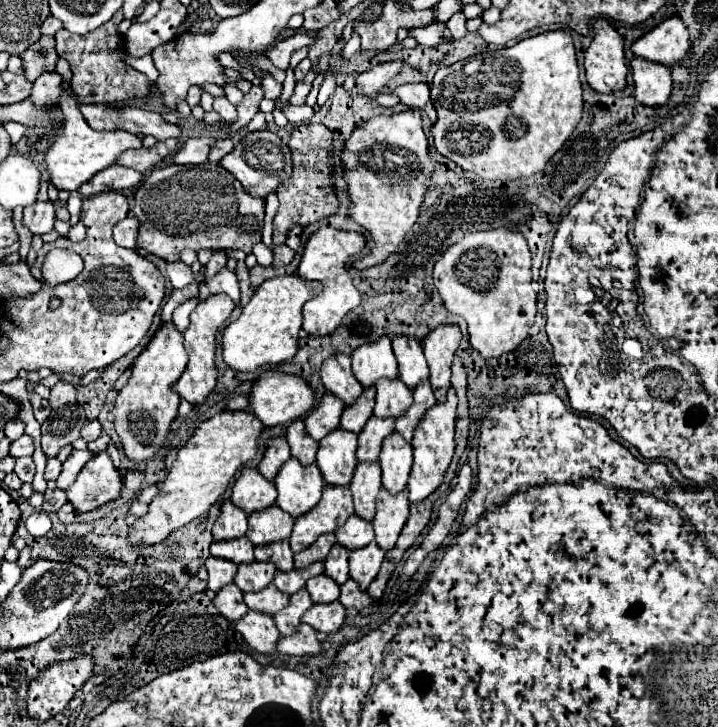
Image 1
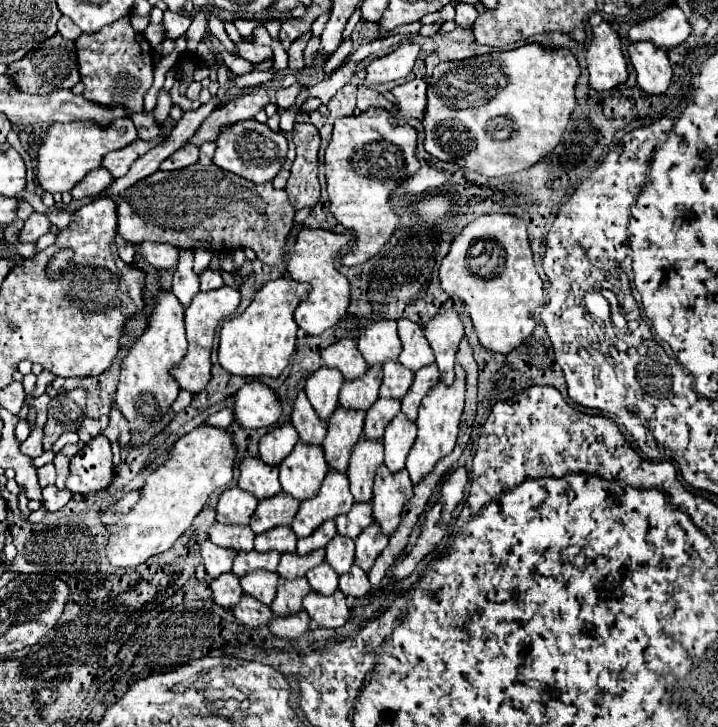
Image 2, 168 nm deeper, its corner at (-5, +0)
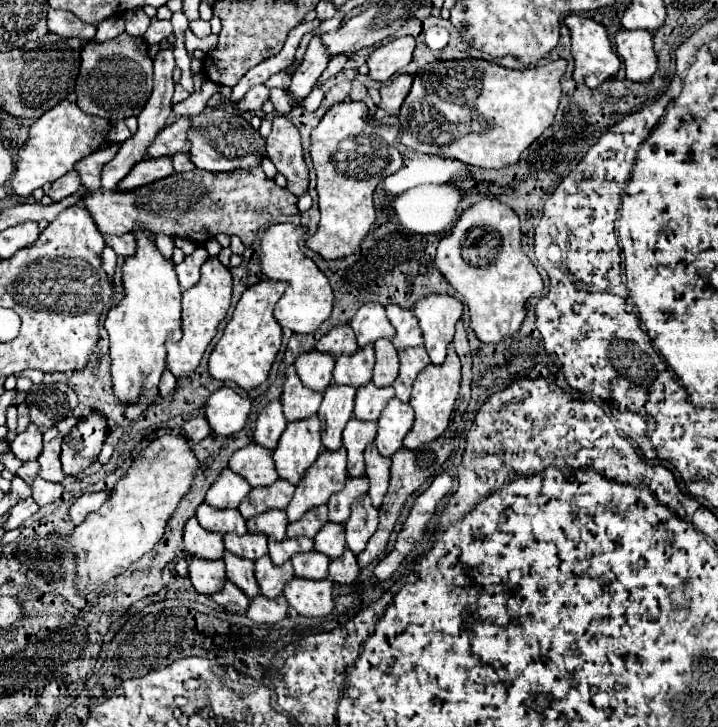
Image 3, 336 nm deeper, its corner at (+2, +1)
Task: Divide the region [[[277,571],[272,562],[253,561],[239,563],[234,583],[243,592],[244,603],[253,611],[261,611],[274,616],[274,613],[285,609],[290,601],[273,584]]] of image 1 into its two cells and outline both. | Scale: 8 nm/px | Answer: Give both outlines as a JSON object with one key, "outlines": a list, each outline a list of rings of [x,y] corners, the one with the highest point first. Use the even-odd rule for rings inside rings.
{"outlines":[[[[253,561],[253,563],[239,563],[234,583],[242,592],[261,591],[273,584],[277,571],[272,562]]],[[[271,584],[261,591],[243,592],[244,603],[253,611],[261,611],[274,616],[274,613],[285,609],[290,601],[289,595],[285,595]]]]}

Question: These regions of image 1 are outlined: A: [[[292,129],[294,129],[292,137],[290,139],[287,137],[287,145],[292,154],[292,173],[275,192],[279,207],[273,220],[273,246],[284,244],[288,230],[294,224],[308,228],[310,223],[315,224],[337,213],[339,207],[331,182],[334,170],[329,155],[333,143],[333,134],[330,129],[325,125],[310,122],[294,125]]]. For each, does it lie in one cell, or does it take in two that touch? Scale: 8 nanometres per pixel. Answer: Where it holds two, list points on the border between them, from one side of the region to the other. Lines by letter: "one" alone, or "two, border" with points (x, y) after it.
A: one

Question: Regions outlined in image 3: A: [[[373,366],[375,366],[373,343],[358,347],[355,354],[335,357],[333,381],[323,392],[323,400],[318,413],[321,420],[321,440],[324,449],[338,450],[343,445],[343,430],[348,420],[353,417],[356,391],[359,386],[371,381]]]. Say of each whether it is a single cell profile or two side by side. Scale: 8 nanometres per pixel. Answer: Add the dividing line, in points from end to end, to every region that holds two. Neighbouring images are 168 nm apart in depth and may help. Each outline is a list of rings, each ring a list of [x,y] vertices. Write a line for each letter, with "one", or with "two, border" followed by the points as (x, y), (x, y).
A: two, border (333, 382), (352, 385), (356, 389)

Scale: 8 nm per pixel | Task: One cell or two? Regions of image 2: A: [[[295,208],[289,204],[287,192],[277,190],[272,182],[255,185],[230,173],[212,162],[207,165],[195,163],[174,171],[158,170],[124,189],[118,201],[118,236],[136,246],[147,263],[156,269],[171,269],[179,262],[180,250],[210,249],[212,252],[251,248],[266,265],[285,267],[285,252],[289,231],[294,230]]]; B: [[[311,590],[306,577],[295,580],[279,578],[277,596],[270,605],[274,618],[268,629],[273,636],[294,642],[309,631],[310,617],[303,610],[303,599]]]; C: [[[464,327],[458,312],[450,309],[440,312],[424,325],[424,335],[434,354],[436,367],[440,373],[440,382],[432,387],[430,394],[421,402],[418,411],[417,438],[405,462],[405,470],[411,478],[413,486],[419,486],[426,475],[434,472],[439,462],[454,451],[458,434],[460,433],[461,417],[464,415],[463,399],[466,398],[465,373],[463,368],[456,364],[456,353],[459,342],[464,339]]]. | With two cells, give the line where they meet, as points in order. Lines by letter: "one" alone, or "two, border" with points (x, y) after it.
A: two, border (136, 246), (145, 241), (160, 241), (172, 244), (180, 249)
B: two, border (302, 610), (294, 614), (274, 618)
C: two, border (456, 364), (453, 367), (452, 383), (446, 385), (442, 381), (440, 382)

